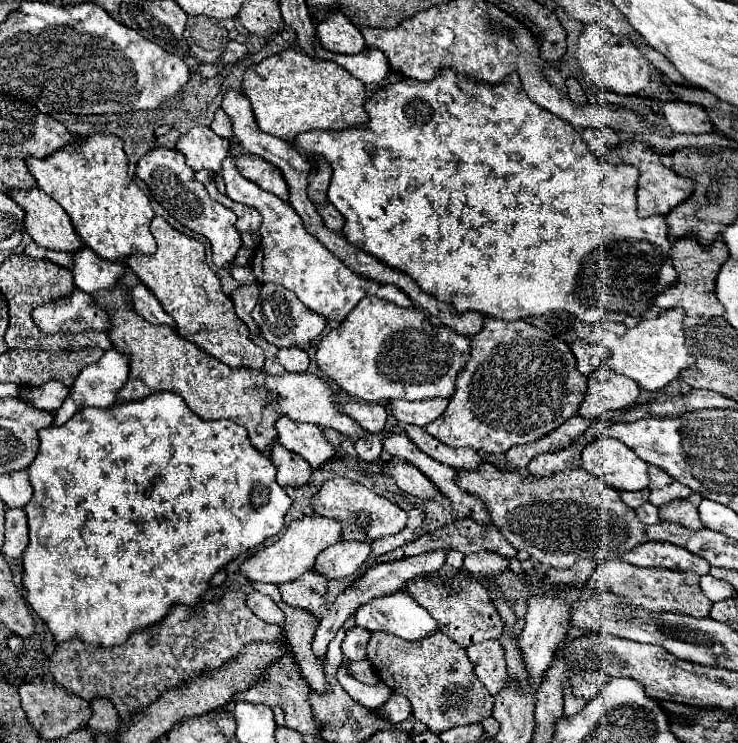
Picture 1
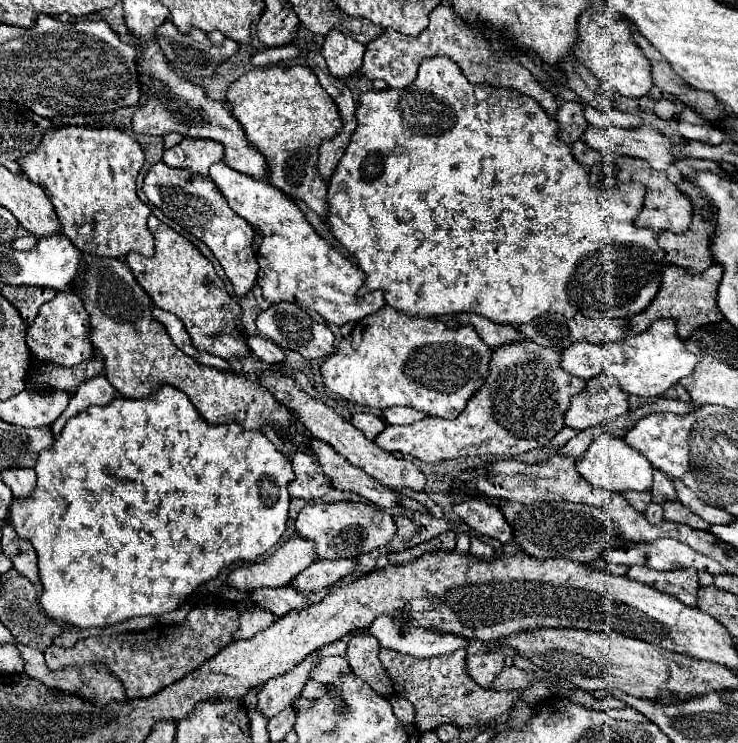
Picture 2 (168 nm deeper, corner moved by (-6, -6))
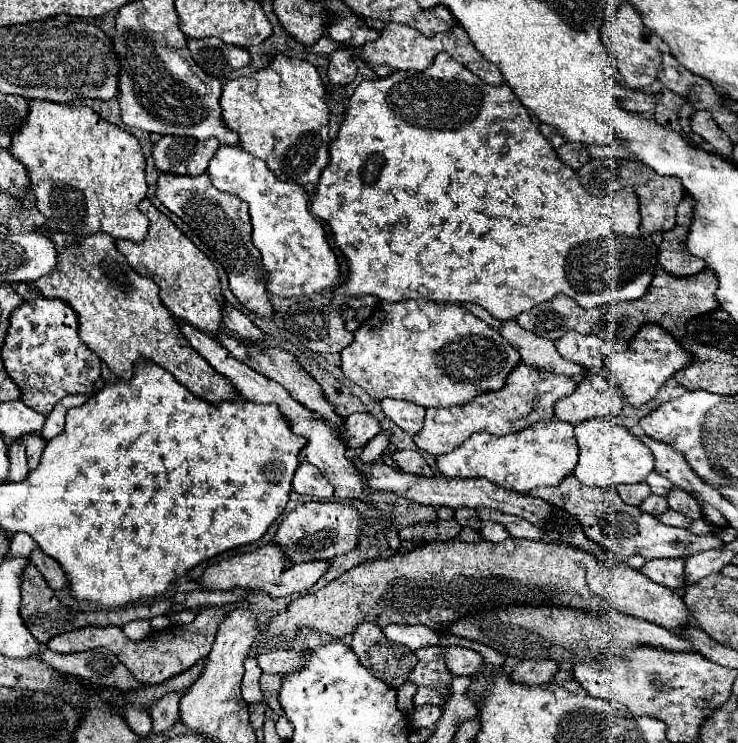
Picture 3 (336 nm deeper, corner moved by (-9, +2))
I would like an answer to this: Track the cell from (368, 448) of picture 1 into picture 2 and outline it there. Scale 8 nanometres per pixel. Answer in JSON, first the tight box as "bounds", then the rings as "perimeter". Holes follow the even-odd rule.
{"bounds":[374,339,586,463],"perimeter":[[[530,339],[496,347],[490,365],[492,369],[486,383],[456,419],[430,417],[430,429],[424,429],[424,419],[408,427],[388,425],[374,443],[384,451],[408,453],[426,463],[480,455],[518,457],[526,451],[544,447],[564,429],[564,413],[570,407],[572,395],[586,387],[584,379],[560,367],[560,351],[540,347]]]}

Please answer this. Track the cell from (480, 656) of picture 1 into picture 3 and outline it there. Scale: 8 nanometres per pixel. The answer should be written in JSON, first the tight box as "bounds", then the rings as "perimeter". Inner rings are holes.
{"bounds":[447,647,483,675],"perimeter":[[[447,647],[447,669],[453,675],[475,675],[483,667],[483,657],[465,647]]]}

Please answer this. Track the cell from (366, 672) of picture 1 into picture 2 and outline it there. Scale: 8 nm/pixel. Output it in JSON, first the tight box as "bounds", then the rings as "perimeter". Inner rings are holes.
{"bounds":[310,657,350,683],"perimeter":[[[322,657],[318,659],[318,665],[310,673],[310,679],[320,681],[320,683],[330,683],[338,677],[338,673],[348,673],[350,667],[344,657]]]}

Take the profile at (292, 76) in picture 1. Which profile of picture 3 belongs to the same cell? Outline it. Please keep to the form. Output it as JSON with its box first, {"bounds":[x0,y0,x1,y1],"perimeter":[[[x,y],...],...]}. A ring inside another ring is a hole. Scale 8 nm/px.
{"bounds":[221,55,331,187],"perimeter":[[[275,55],[267,67],[251,73],[249,77],[239,77],[225,83],[221,93],[223,121],[227,121],[229,129],[239,133],[239,145],[253,157],[265,161],[279,181],[293,181],[301,187],[307,185],[315,187],[321,177],[321,171],[329,163],[331,139],[329,139],[329,131],[325,131],[325,123],[329,121],[325,95],[327,95],[325,83],[309,61],[287,57],[287,55]]]}

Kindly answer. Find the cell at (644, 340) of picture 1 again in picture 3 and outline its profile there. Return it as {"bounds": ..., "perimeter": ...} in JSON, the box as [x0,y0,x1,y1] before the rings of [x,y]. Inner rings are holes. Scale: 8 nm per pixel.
{"bounds":[605,323,693,407],"perimeter":[[[647,323],[639,329],[639,333],[629,341],[629,349],[625,353],[617,353],[613,357],[609,357],[605,361],[605,367],[611,375],[615,375],[619,387],[623,389],[623,395],[627,397],[627,401],[633,407],[641,407],[643,403],[651,401],[659,387],[673,377],[679,369],[691,365],[693,355],[689,351],[685,351],[671,333],[667,333],[667,329],[655,325],[655,323]]]}

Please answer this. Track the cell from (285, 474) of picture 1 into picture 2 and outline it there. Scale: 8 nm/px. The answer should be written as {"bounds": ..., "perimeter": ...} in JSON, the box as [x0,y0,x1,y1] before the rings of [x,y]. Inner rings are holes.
{"bounds":[288,451,330,501],"perimeter":[[[296,451],[292,455],[292,469],[296,473],[296,479],[288,485],[292,497],[314,501],[328,493],[330,481],[324,477],[320,467],[316,465],[316,459],[310,453]]]}

